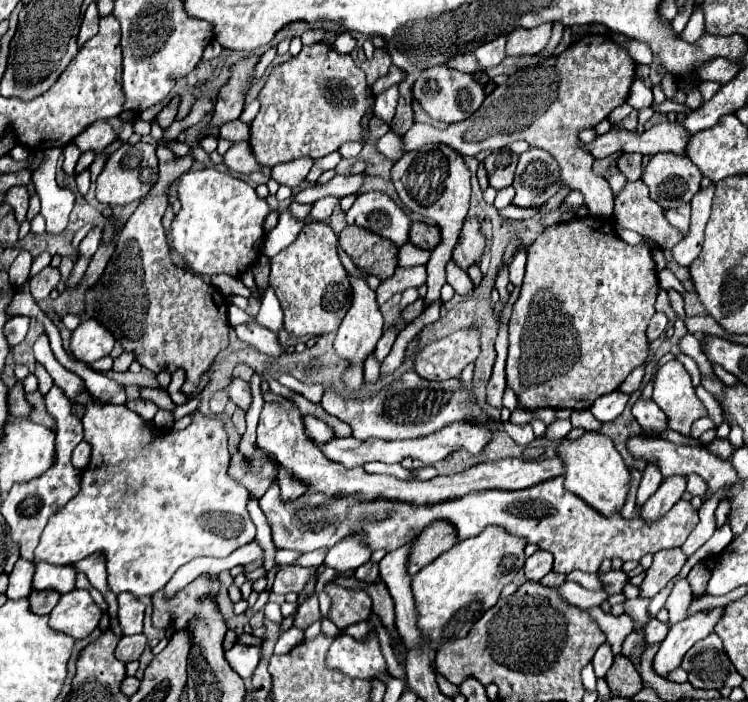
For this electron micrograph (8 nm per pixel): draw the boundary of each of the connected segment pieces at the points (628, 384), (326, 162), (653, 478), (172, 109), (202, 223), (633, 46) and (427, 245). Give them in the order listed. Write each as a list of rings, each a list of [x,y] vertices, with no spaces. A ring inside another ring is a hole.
[[[640,366],[640,368],[636,368],[628,378],[626,378],[626,382],[618,388],[620,392],[624,392],[624,394],[634,394],[638,388],[640,388],[640,382],[642,382],[642,376],[644,376],[644,366]]]
[[[338,151],[325,156],[324,158],[315,161],[313,167],[306,177],[306,181],[316,183],[319,176],[330,169],[334,169],[340,162],[341,156]]]
[[[646,466],[644,476],[640,480],[640,486],[638,486],[638,492],[636,492],[636,506],[638,508],[658,490],[660,482],[662,482],[660,470],[656,470],[656,466]]]
[[[178,96],[176,98],[172,98],[170,102],[168,102],[168,106],[164,106],[158,114],[156,114],[156,122],[158,122],[158,126],[160,128],[168,128],[172,122],[174,122],[174,118],[176,118],[176,112],[178,112]]]
[[[188,170],[178,178],[178,200],[182,202],[182,210],[176,214],[172,222],[172,246],[180,256],[184,256],[192,272],[200,276],[214,276],[214,274],[240,276],[256,263],[258,246],[264,238],[262,224],[270,208],[266,200],[256,196],[250,184],[218,170]]]
[[[628,38],[628,53],[637,64],[650,65],[654,55],[647,44]]]
[[[412,222],[408,236],[414,246],[424,248],[424,250],[434,250],[436,242],[440,242],[440,234],[438,234],[436,226],[430,226],[424,222]]]

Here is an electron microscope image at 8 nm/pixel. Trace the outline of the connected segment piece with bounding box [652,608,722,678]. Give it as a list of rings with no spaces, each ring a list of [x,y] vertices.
[[[712,608],[710,612],[698,612],[674,624],[666,640],[660,644],[658,654],[654,656],[654,662],[652,662],[654,672],[666,678],[672,670],[676,670],[682,664],[686,650],[712,632],[712,626],[720,620],[720,614],[722,614],[722,608]]]

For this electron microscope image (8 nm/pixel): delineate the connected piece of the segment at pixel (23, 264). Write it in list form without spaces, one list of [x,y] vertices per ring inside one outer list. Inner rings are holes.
[[[20,252],[18,258],[14,260],[12,268],[8,270],[12,286],[22,286],[26,282],[26,278],[30,274],[30,264],[32,264],[32,256],[28,252]]]

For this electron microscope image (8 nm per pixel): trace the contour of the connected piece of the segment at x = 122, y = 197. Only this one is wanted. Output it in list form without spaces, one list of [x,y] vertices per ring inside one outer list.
[[[128,142],[122,144],[106,162],[104,170],[100,172],[96,180],[96,198],[102,204],[116,206],[116,204],[130,204],[134,200],[144,198],[158,178],[158,158],[156,158],[156,146],[138,142],[130,146]]]

